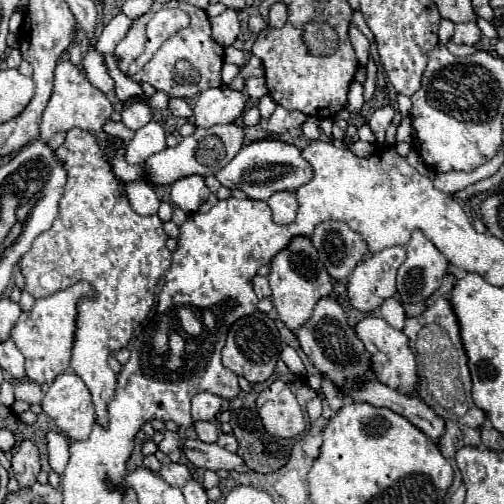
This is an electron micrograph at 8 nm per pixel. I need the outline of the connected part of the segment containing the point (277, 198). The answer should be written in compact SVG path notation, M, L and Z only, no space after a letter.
M274 193L268 199L268 207L272 209L272 219L278 225L290 225L298 215L298 201L294 193Z

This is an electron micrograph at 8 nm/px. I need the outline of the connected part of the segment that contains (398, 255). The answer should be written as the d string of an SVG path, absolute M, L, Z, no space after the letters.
M388 247L360 261L348 277L348 301L362 313L374 313L396 293L396 271L406 259L404 247Z

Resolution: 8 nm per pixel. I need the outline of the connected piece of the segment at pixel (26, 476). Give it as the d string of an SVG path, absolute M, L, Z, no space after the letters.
M22 441L12 457L12 471L20 487L32 487L40 473L40 453L32 441Z

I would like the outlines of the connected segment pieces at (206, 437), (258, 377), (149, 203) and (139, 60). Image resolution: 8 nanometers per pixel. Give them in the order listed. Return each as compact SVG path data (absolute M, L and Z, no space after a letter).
M194 421L194 431L198 433L198 439L204 443L216 443L218 439L218 427L212 421Z
M256 311L232 323L226 337L226 345L222 349L222 365L228 367L232 373L244 377L248 383L264 383L274 373L276 361L280 357L278 343L280 343L280 337L274 321L268 315Z
M144 181L128 183L126 197L138 215L156 215L158 213L160 201L148 183L144 183Z
M160 9L158 13L152 15L144 29L144 35L146 35L144 51L136 51L136 59L128 65L125 74L131 77L141 70L158 51L162 41L166 41L166 37L170 37L178 29L186 27L188 23L190 23L190 17L182 9Z

